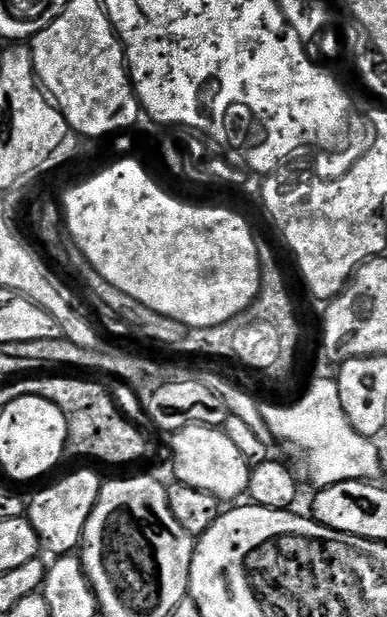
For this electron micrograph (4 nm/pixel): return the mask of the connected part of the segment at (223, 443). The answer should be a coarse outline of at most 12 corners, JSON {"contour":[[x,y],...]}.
{"contour":[[224,428],[172,434],[180,484],[222,503],[246,496],[251,467]]}

